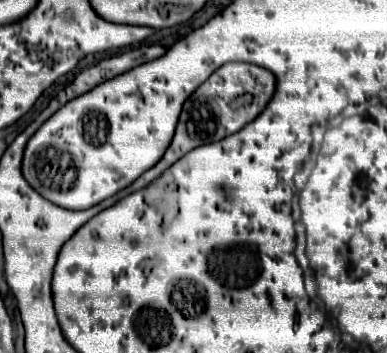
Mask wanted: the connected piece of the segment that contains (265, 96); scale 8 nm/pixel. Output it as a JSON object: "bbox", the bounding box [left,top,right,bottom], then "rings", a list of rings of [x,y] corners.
{"bbox":[156,63,274,177],"rings":[[[226,63],[220,69],[216,69],[194,93],[186,99],[176,135],[166,149],[162,161],[156,165],[156,177],[160,177],[168,167],[172,167],[180,157],[184,157],[188,151],[204,145],[220,141],[236,131],[240,131],[246,123],[250,123],[256,115],[262,113],[266,103],[270,101],[274,93],[274,75],[268,69],[262,69],[258,65],[250,63]]]}

